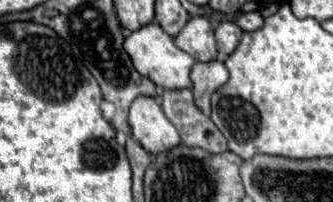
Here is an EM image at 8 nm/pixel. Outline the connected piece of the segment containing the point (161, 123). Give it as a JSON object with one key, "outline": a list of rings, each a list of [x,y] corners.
{"outline":[[[137,98],[131,104],[129,124],[133,138],[137,138],[149,154],[167,152],[181,142],[177,128],[167,120],[155,98]]]}

